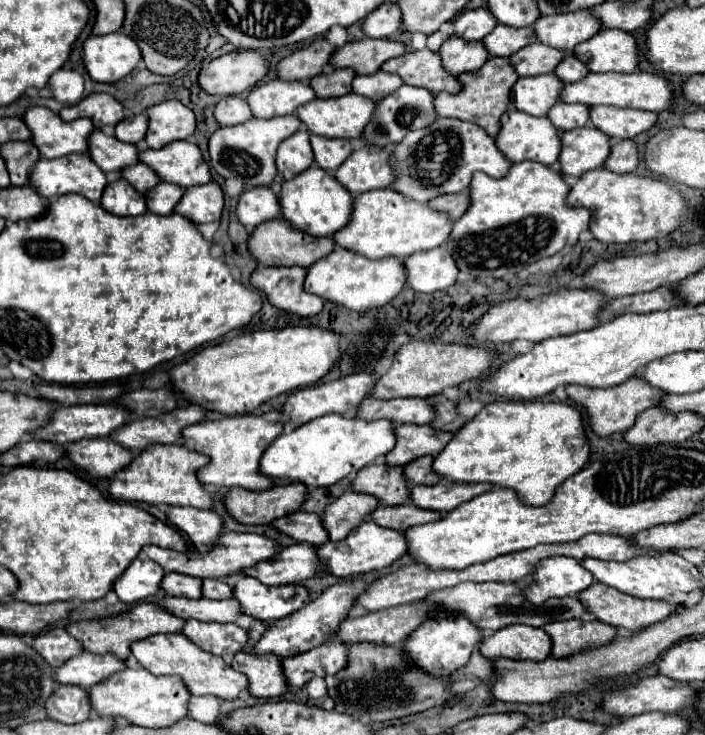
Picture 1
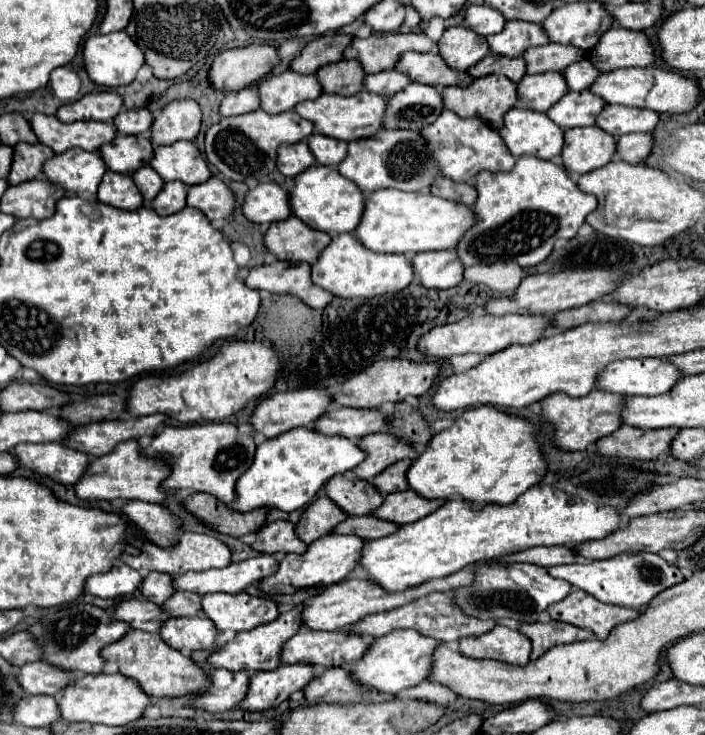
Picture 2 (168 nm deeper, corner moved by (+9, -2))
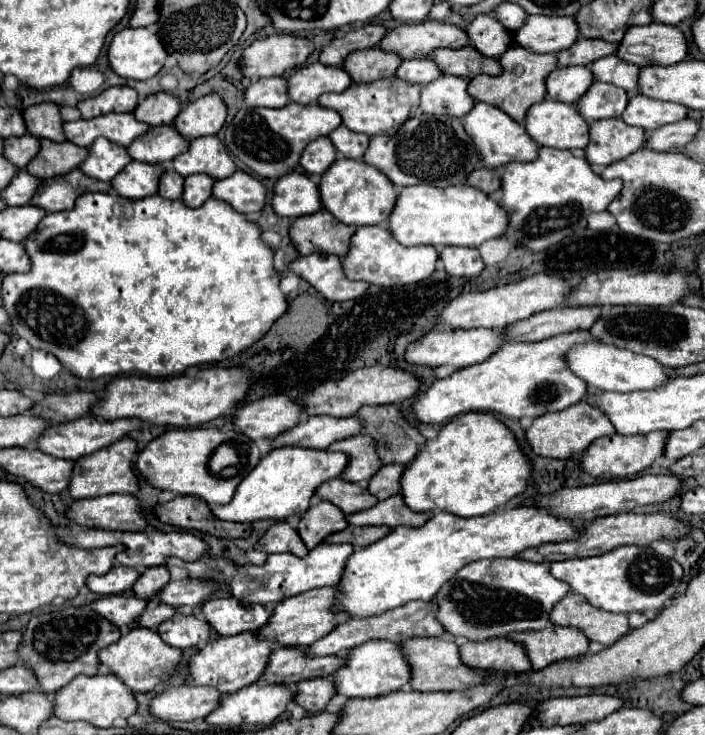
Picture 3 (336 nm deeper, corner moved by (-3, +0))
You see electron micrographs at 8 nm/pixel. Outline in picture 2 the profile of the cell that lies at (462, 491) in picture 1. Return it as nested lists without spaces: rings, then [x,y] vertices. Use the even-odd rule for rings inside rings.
[[[412,489],[406,491],[396,491],[396,493],[388,493],[384,497],[384,503],[370,515],[396,523],[396,525],[406,525],[406,523],[414,523],[420,517],[426,517],[428,513],[436,511],[444,501],[430,501],[424,497],[418,497]]]

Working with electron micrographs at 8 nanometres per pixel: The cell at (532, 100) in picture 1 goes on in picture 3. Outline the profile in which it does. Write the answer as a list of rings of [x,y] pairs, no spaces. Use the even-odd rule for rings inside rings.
[[[558,67],[546,77],[546,93],[554,101],[574,103],[592,83],[594,77],[588,67]]]

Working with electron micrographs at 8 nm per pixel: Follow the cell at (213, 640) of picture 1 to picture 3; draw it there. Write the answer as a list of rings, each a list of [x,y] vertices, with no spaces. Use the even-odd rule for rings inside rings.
[[[176,615],[160,623],[158,633],[168,645],[178,649],[198,647],[200,643],[208,643],[212,639],[210,623],[194,615]]]

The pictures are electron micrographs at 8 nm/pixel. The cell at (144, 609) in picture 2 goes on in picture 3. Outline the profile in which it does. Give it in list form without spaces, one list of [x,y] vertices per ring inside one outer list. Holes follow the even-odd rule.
[[[112,595],[94,601],[90,607],[94,607],[96,613],[102,613],[102,617],[108,617],[116,627],[138,627],[138,619],[146,611],[146,605],[148,601],[134,595]]]

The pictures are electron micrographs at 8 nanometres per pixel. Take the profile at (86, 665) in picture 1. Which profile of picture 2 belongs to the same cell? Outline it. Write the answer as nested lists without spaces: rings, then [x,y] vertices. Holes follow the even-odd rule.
[[[34,661],[20,667],[18,681],[28,695],[60,695],[60,691],[72,681],[72,673]]]

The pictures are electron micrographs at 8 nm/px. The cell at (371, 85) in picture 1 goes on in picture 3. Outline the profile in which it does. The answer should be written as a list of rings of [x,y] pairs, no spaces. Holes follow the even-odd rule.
[[[412,59],[412,61],[402,61],[402,65],[396,71],[396,77],[408,81],[408,83],[418,83],[426,85],[440,77],[440,69],[434,65],[430,59]]]

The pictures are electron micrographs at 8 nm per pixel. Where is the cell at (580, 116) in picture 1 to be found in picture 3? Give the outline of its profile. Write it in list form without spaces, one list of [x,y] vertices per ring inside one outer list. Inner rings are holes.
[[[594,81],[592,87],[574,103],[576,111],[588,121],[618,117],[628,105],[628,93],[616,85]]]

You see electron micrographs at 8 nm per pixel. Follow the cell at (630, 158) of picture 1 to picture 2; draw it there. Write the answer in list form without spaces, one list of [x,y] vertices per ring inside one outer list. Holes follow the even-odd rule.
[[[628,133],[618,139],[616,153],[620,159],[628,163],[642,163],[652,151],[652,145],[654,145],[652,133]]]

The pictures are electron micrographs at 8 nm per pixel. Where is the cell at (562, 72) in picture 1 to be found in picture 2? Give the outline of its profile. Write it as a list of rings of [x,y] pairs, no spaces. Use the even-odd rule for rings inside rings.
[[[582,59],[578,63],[572,63],[566,71],[564,77],[568,81],[568,87],[572,91],[584,91],[590,89],[590,85],[596,81],[596,77],[600,75],[600,71],[596,71],[596,67],[592,67],[592,63],[588,59]]]

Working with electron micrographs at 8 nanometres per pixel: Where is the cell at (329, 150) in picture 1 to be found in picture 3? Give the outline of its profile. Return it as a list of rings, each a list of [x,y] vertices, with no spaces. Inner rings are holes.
[[[344,125],[336,127],[328,137],[330,137],[332,145],[336,147],[336,151],[348,159],[362,159],[364,151],[368,147],[368,137],[364,137],[360,133],[352,133],[350,129],[344,129]]]

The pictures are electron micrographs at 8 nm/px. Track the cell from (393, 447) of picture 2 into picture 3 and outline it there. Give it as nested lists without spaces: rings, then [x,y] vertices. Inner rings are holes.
[[[360,433],[344,441],[336,441],[328,447],[328,451],[344,451],[350,455],[346,473],[342,473],[346,481],[354,481],[354,483],[370,481],[374,473],[378,473],[378,469],[384,465],[378,457],[376,443],[368,433]]]

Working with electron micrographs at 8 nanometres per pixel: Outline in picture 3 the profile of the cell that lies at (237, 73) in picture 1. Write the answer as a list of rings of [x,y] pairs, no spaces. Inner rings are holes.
[[[270,35],[256,39],[242,53],[242,75],[256,77],[280,77],[290,69],[300,67],[312,53],[312,43],[296,35]],[[260,71],[260,73],[258,73]]]

